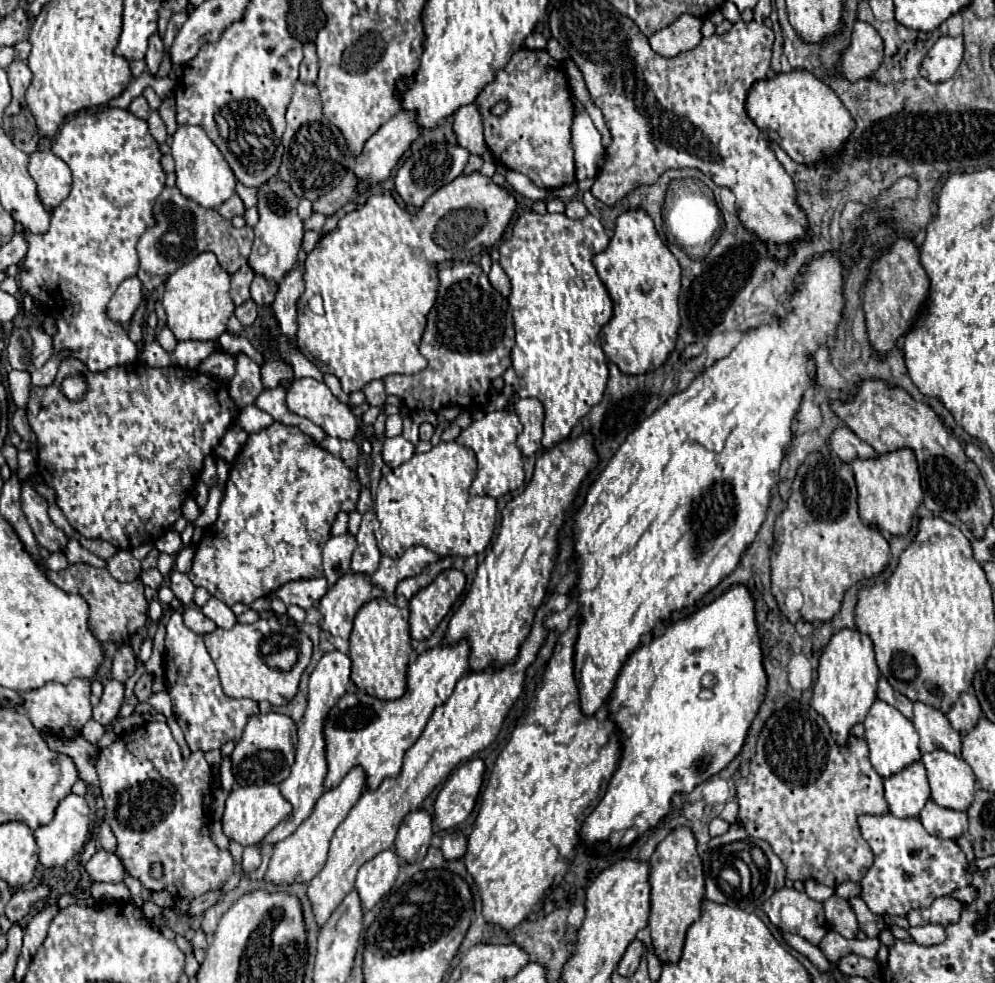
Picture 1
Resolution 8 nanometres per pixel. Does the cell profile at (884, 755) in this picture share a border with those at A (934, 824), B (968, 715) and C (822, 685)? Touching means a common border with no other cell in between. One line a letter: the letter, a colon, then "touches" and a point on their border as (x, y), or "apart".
A: apart
B: apart
C: touches (868, 710)

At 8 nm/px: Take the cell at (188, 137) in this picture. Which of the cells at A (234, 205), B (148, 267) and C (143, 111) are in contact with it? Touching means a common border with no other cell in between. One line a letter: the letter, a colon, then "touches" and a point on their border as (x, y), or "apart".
A: touches (226, 200)
B: touches (194, 200)
C: apart

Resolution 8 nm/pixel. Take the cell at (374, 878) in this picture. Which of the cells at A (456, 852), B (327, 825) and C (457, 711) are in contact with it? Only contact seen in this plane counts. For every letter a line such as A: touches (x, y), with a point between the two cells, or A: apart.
A: apart
B: apart
C: touches (365, 862)

